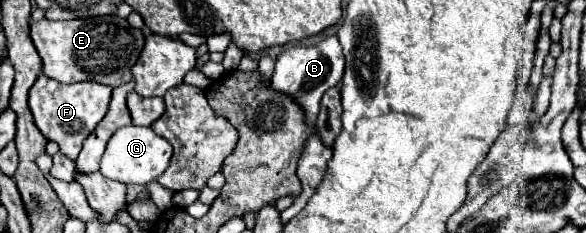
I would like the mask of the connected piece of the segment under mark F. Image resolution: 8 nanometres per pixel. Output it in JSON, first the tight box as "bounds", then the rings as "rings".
{"bounds":[29,74,111,160],"rings":[[[39,74],[37,82],[29,90],[29,108],[33,112],[35,124],[47,140],[59,144],[59,150],[75,160],[81,152],[83,140],[97,128],[97,124],[107,114],[107,106],[111,100],[111,88],[97,82],[77,82],[77,84],[61,84],[45,74]]]}

